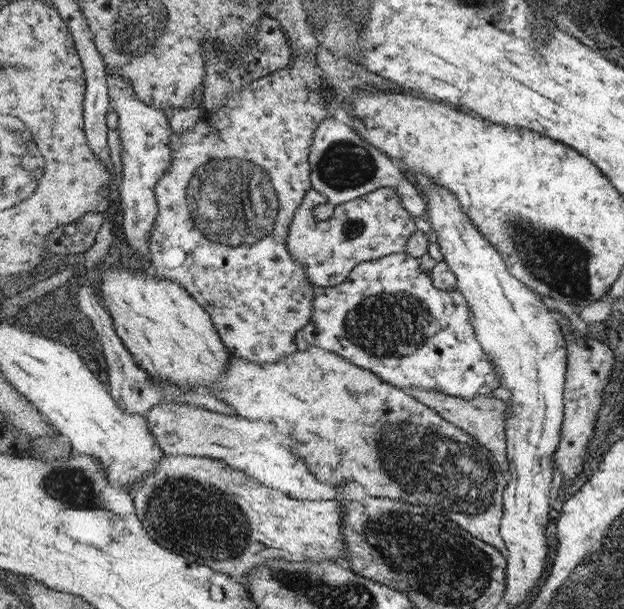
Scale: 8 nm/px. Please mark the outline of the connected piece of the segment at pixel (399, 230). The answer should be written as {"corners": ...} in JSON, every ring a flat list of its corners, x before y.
{"corners":[[391,187,337,204,330,218,319,220,313,215,313,208,326,202,328,198,324,194,309,190,296,210,287,238,289,254,304,268,308,281,318,287,341,284,359,263,405,252,409,237,416,232,413,218,401,206,399,194]]}

